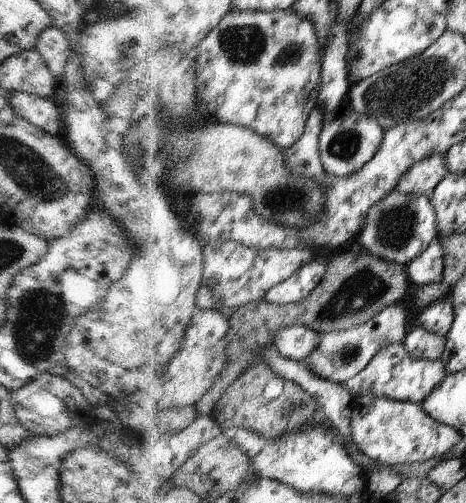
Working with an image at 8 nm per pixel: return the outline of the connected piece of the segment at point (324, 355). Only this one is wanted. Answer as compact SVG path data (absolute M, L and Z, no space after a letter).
M396 303L362 326L323 334L318 350L307 359L306 363L316 374L332 382L344 384L356 378L368 368L382 348L404 341L406 336L406 310L404 309L401 304Z

